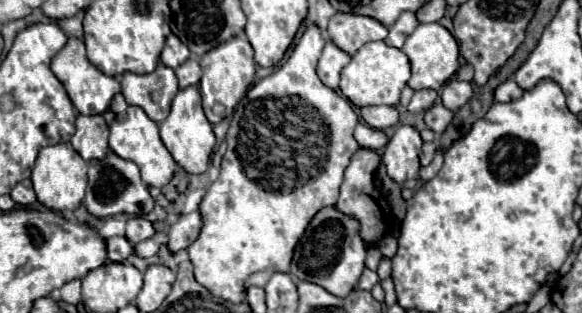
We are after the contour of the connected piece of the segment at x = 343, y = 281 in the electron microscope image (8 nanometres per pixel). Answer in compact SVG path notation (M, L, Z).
M335 205L323 207L315 213L307 231L299 239L289 273L295 279L319 283L333 295L343 297L349 295L359 283L361 271L365 269L365 249L367 247L359 235L359 221L351 219L351 215L343 215Z

